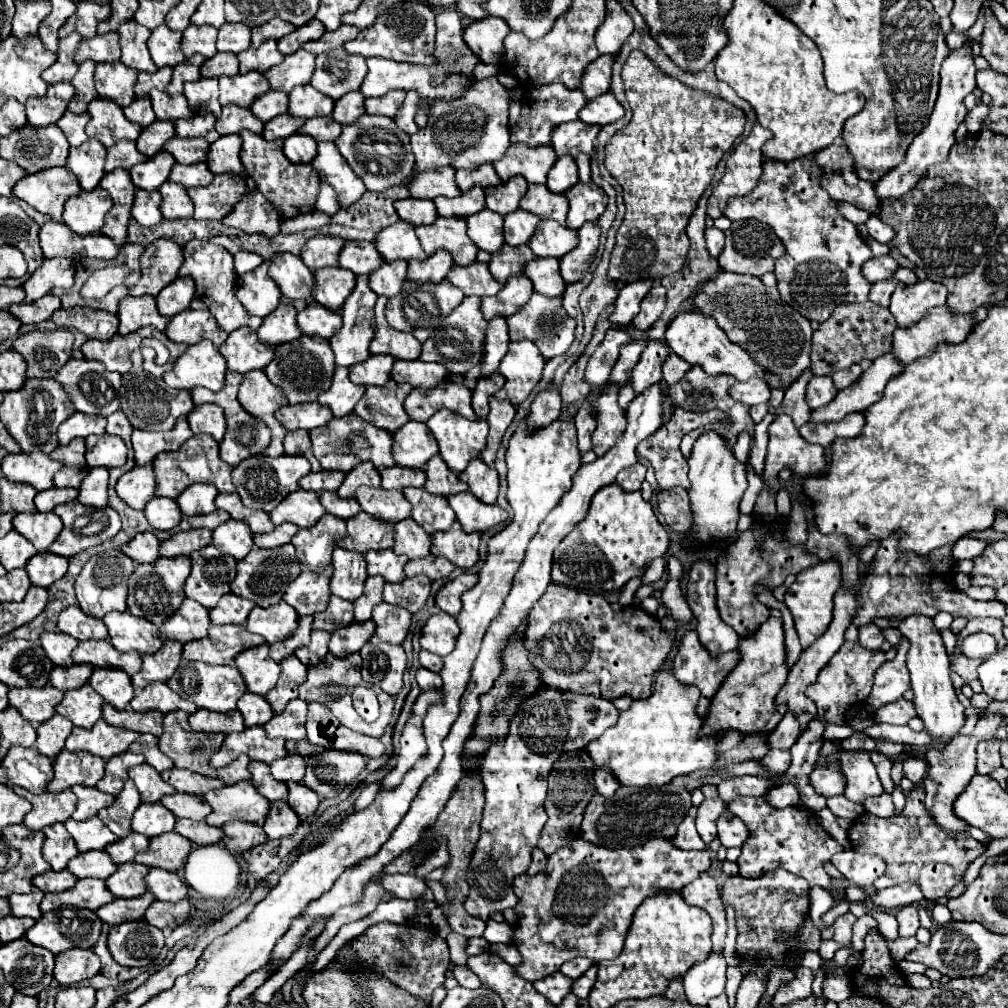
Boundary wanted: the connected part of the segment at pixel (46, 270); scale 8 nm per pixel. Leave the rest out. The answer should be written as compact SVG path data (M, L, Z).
M63 257L47 259L33 273L33 277L23 283L25 303L37 301L39 297L47 295L53 287L69 289L73 285L73 279L75 279L75 269L73 269L73 263L69 259L63 259Z

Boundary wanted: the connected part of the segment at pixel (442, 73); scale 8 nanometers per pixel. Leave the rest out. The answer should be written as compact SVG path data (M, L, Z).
M443 9L437 13L437 47L435 47L439 63L435 67L421 67L421 65L405 65L405 63L395 63L387 61L381 57L369 59L367 61L367 77L361 85L361 93L365 97L379 97L395 89L415 89L419 91L421 108L415 115L415 121L419 127L427 125L427 115L429 107L435 99L453 99L463 93L465 87L471 85L473 81L473 67L479 63L479 59L469 51L469 47L463 41L463 27L459 13L455 9Z

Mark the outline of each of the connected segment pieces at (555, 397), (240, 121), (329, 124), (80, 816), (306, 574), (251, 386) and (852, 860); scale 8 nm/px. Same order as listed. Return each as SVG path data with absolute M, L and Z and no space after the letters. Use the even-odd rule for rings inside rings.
M543 389L541 393L537 393L537 397L531 403L529 409L529 427L531 429L539 429L549 425L551 421L561 417L561 393L559 389Z
M235 105L223 107L221 117L215 123L215 129L219 135L229 135L229 133L239 133L243 129L253 131L261 135L263 131L263 121L259 121L249 109L239 109Z
M313 117L307 119L303 125L303 133L313 137L315 141L335 141L341 135L341 125L333 117ZM337 135L337 137L329 137Z
M75 785L71 789L77 795L77 809L73 813L75 821L85 821L89 817L95 817L99 813L99 809L111 805L111 801L115 797L97 791L95 787L83 787L83 785Z
M303 569L301 575L287 587L283 601L289 603L299 615L315 615L327 607L327 601L331 597L329 583L331 569L325 569L321 573Z
M251 371L243 375L243 383L239 387L239 403L247 413L259 417L271 431L271 443L265 449L267 457L283 455L283 437L287 429L275 419L275 411L287 405L287 399L275 387L263 371Z
M847 849L831 857L831 863L847 877L853 885L869 889L877 877L885 873L885 861L881 857L859 853L855 849Z

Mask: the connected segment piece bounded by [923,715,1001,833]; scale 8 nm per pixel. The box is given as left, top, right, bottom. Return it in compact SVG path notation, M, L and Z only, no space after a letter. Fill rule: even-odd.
M985 715L983 719L977 721L977 727L971 735L955 735L947 745L943 747L931 747L927 751L927 777L923 779L923 787L927 791L925 797L925 807L931 813L931 817L935 817L935 823L939 825L939 829L947 831L947 833L967 833L969 825L965 821L961 821L955 813L953 813L953 801L955 797L967 787L967 781L971 781L971 777L975 775L975 747L979 741L991 739L997 731L1001 723L1001 715Z

